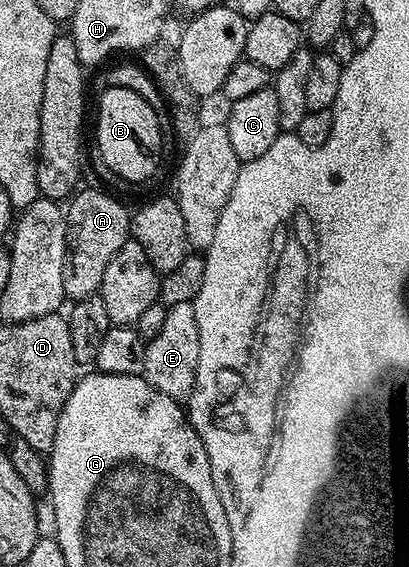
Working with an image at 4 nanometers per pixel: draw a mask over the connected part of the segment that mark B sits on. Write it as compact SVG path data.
M108 85L100 93L100 106L96 109L96 149L104 160L104 165L116 177L124 181L148 181L156 173L160 165L160 156L166 152L162 139L164 128L158 123L158 115L154 115L154 107L142 99L134 91L124 85Z

